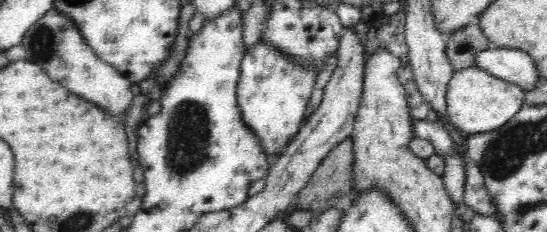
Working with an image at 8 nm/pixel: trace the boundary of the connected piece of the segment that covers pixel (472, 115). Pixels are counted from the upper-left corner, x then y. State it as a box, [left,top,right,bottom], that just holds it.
[446,66,525,136]

